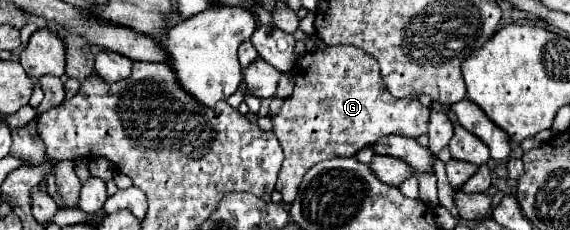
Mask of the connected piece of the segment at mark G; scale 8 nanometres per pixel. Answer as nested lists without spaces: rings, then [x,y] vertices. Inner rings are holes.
[[[347,44],[307,52],[297,60],[293,78],[293,94],[277,114],[271,114],[273,132],[285,152],[277,180],[283,202],[295,200],[303,174],[325,158],[355,156],[361,148],[371,148],[371,144],[387,134],[417,138],[427,132],[431,110],[419,98],[399,100],[389,94],[377,60],[361,48]]]

